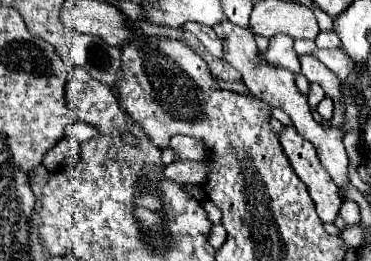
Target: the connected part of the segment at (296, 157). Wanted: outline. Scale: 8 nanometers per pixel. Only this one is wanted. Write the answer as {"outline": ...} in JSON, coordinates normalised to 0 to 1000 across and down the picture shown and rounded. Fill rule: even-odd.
{"outline":[[[763,487],[763,502],[752,510],[752,548],[779,602],[790,655],[827,709],[833,755],[849,770],[854,824],[865,831],[865,847],[892,854],[908,831],[925,770],[908,739],[908,716],[898,709],[898,693],[887,693],[887,670],[865,640],[844,556],[801,517],[790,487]]]}

